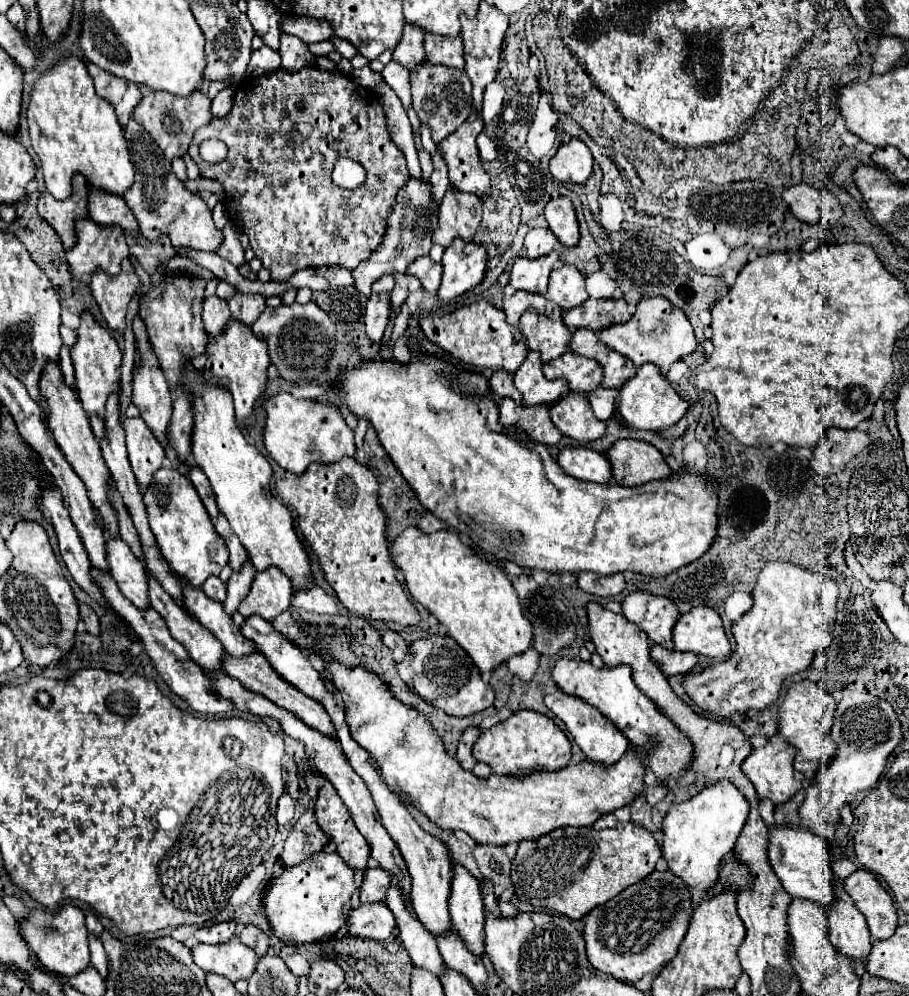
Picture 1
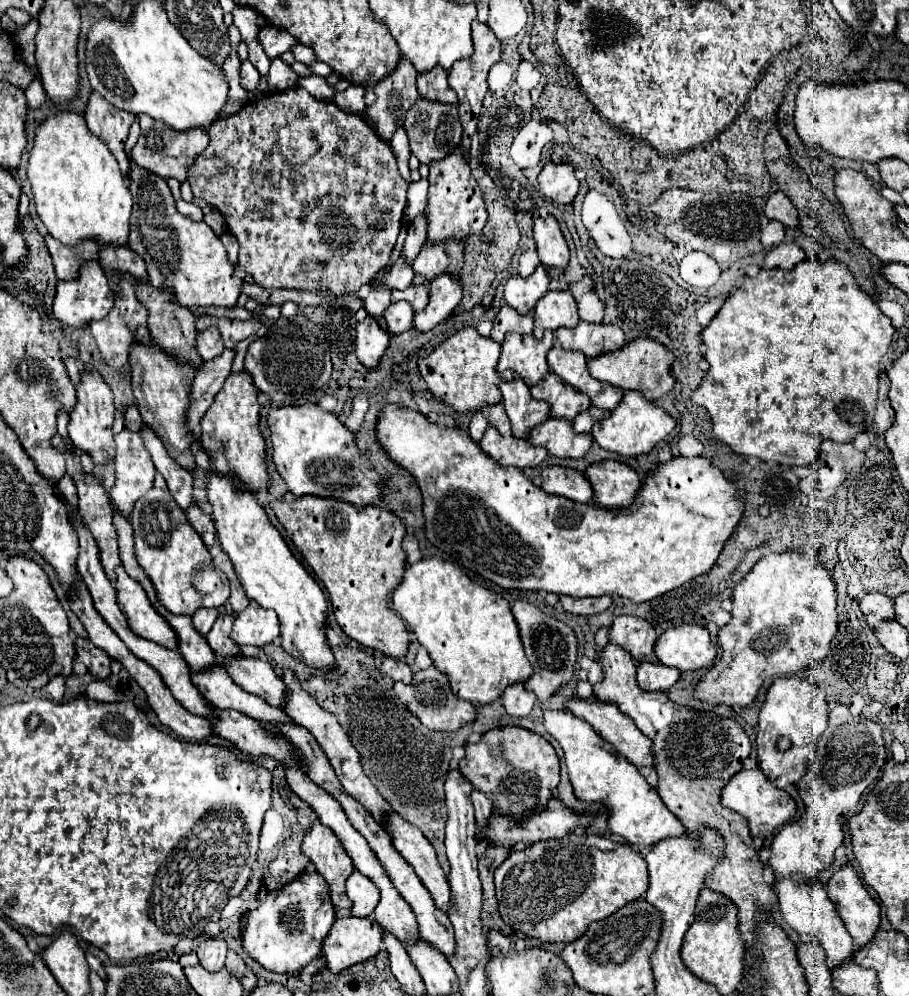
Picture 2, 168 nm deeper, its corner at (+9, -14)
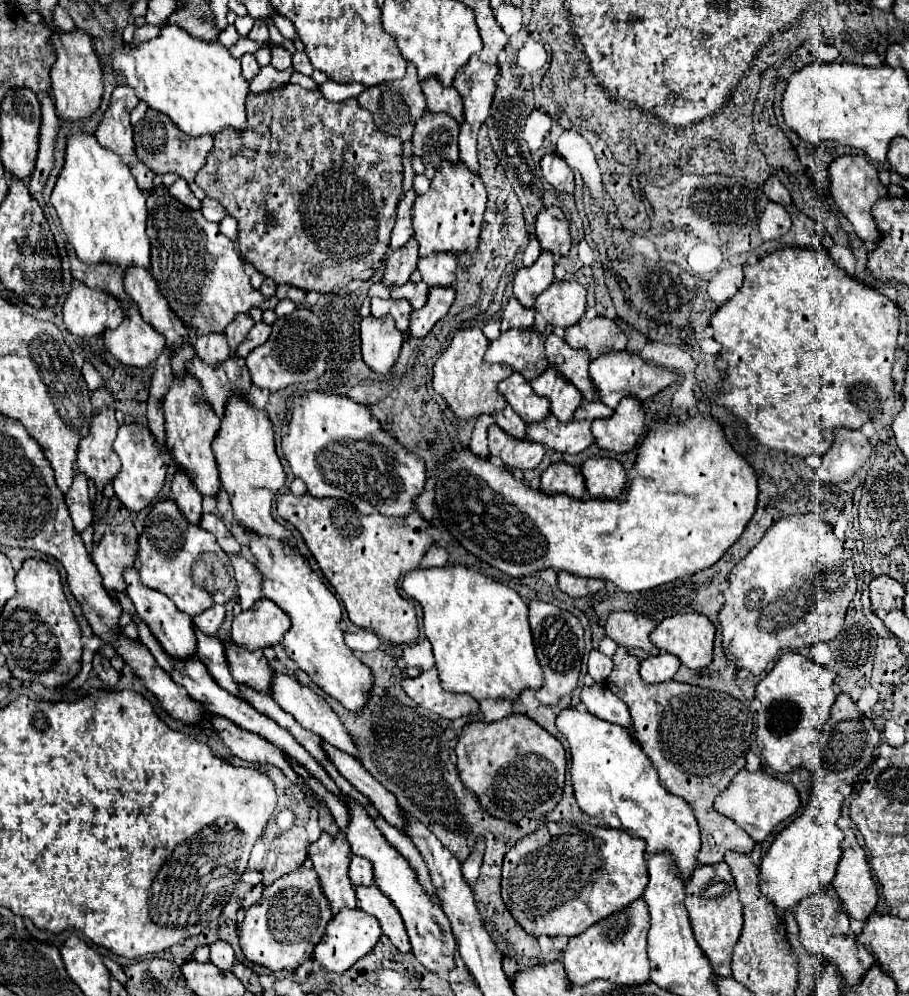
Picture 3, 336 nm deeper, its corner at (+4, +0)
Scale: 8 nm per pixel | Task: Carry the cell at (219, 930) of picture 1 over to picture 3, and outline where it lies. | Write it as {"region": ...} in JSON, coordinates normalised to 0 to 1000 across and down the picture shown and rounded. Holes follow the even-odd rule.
{"region":[[[239,944],[232,948],[232,966],[243,972],[243,974],[254,974],[256,972],[256,966],[259,966],[259,958],[256,958],[256,952],[245,946],[245,944]]]}

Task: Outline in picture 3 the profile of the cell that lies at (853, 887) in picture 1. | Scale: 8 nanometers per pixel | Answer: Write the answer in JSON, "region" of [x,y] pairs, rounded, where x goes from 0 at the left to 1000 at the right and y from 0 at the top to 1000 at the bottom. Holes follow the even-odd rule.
{"region":[[[932,829],[932,831],[927,831],[927,837],[930,837],[930,841],[927,841],[927,845],[925,845],[927,857],[925,857],[925,865],[923,865],[923,869],[921,869],[921,878],[919,878],[919,882],[916,882],[916,890],[919,890],[919,894],[921,894],[921,900],[923,900],[925,906],[927,906],[930,914],[934,916],[934,920],[941,922],[941,924],[952,926],[952,924],[958,920],[958,916],[963,914],[967,898],[965,898],[965,890],[963,890],[963,886],[960,886],[960,882],[958,882],[958,873],[956,873],[956,867],[954,867],[952,853],[943,847],[941,835]]]}

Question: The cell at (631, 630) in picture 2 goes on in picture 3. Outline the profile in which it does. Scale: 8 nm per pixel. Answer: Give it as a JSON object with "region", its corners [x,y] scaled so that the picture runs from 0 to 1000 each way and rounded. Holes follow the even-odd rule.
{"region":[[[674,614],[666,624],[666,635],[681,649],[690,651],[692,657],[710,663],[723,659],[725,651],[716,647],[714,637],[718,635],[721,624],[699,614]]]}

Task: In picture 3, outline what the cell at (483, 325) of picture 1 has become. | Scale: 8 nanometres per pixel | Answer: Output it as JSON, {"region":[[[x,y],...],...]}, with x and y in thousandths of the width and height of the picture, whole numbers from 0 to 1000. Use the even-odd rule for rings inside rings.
{"region":[[[516,329],[516,331],[505,331],[494,349],[481,359],[479,369],[476,369],[476,390],[483,394],[492,408],[501,414],[503,420],[507,422],[518,422],[527,420],[529,416],[545,416],[556,410],[556,400],[549,398],[547,386],[563,376],[563,370],[549,367],[549,365],[536,365],[534,363],[534,353],[538,349],[538,341],[531,337],[527,329]]]}

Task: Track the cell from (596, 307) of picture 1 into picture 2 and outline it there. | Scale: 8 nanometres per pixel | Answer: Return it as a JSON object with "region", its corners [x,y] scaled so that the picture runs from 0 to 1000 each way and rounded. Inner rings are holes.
{"region":[[[638,321],[634,329],[612,331],[612,343],[618,349],[638,351],[642,357],[653,359],[658,355],[684,349],[686,333],[675,325],[653,325]]]}

